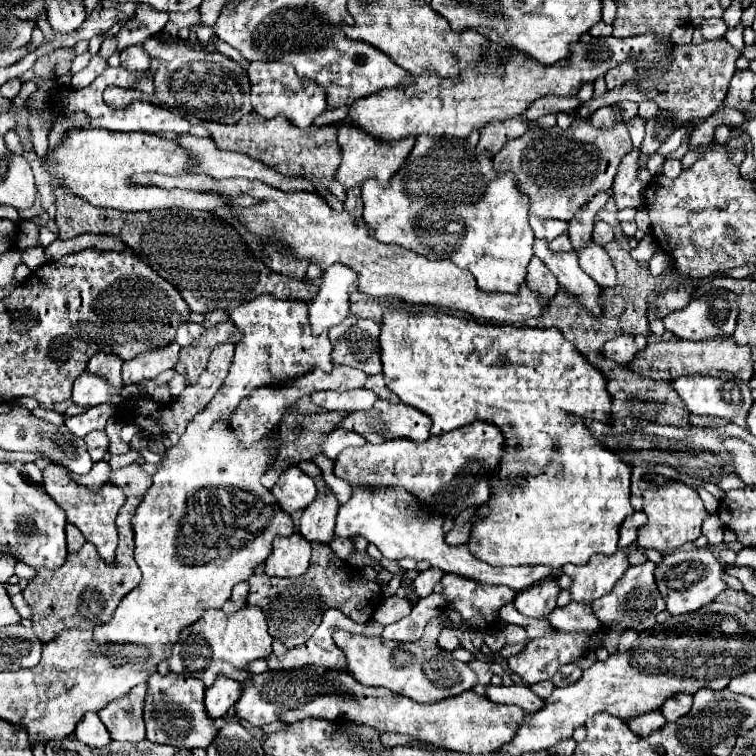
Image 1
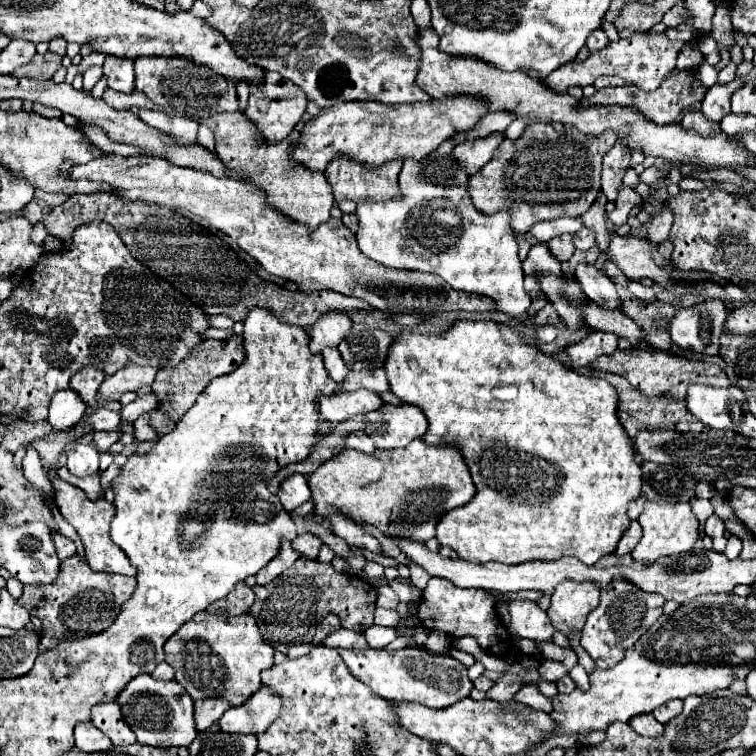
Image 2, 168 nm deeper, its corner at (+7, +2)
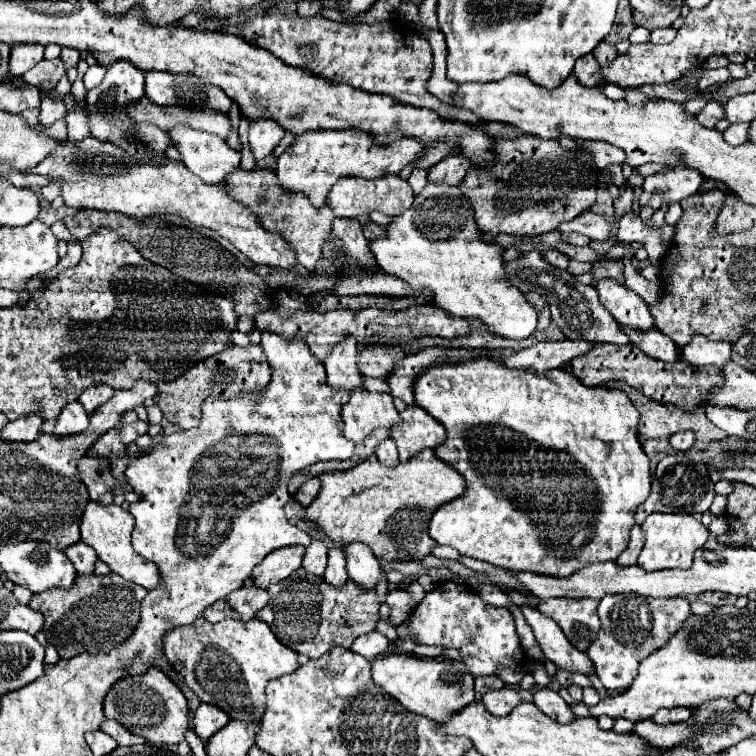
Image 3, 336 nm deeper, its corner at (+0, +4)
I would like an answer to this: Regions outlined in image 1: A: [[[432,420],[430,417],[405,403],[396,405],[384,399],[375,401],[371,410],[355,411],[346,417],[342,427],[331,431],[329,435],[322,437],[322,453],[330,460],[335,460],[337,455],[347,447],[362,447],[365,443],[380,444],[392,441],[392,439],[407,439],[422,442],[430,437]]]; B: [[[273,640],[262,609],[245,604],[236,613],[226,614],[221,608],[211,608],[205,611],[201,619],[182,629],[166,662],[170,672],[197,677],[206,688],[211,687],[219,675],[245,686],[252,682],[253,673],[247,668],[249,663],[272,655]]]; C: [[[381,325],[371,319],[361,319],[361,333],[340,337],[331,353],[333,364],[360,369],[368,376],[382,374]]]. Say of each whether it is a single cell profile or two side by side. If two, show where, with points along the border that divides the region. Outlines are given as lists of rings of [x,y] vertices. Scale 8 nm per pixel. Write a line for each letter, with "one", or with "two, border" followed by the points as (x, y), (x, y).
A: two, border (342, 426), (358, 432), (368, 442)
B: one
C: one

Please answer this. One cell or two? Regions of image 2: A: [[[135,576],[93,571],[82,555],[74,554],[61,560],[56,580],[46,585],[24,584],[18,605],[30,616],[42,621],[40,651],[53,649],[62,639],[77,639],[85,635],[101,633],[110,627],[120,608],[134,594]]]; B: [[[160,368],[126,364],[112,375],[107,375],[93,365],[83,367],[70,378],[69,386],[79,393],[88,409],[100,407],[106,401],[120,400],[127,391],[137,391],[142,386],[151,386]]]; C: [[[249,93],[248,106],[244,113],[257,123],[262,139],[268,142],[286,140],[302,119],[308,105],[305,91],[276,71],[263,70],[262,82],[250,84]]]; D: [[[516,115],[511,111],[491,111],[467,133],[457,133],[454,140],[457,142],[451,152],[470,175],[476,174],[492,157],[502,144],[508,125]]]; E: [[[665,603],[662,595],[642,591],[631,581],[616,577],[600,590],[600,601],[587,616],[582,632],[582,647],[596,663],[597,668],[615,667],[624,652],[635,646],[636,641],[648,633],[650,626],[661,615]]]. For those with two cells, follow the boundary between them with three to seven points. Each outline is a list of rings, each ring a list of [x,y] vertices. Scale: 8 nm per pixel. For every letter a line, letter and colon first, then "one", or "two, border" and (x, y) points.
A: one
B: two, border (107, 375), (97, 390), (97, 398), (101, 403)
C: one
D: two, border (502, 132), (489, 132), (485, 135), (457, 143)
E: one

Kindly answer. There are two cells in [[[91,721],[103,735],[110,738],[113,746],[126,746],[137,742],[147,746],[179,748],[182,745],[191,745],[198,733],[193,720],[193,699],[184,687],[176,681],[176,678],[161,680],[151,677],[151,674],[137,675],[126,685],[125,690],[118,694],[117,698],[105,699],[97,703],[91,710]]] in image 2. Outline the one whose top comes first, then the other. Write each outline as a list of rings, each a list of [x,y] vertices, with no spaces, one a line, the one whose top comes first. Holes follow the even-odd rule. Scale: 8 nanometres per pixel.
[[[151,674],[137,675],[118,694],[117,701],[124,720],[141,745],[161,748],[189,746],[198,733],[193,720],[193,699],[176,678],[161,680],[151,677]]]
[[[117,698],[105,699],[91,710],[91,721],[110,738],[113,746],[132,745],[137,742],[136,736],[122,714]]]

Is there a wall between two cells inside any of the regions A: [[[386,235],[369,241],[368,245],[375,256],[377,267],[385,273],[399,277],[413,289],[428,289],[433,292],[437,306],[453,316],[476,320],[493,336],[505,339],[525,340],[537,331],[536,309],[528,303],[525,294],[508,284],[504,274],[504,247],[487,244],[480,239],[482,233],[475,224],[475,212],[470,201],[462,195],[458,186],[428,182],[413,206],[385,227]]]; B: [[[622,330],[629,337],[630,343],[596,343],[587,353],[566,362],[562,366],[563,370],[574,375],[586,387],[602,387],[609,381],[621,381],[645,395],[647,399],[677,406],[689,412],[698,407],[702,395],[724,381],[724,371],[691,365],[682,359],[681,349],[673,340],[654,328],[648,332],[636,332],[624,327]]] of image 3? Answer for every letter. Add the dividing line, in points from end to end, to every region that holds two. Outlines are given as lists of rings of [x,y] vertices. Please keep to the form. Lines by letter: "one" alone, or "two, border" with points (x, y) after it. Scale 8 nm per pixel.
A: one
B: two, border (630, 343), (632, 342), (648, 356), (658, 360), (672, 362), (680, 356)

